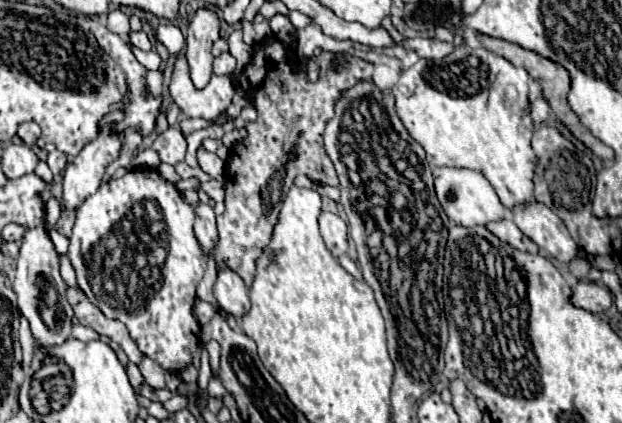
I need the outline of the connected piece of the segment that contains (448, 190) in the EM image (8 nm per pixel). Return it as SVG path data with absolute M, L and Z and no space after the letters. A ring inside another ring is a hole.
M436 167L432 169L434 175L434 187L438 201L444 209L444 213L458 225L462 227L472 227L472 225L486 225L488 221L498 221L506 215L506 207L498 201L496 191L492 185L482 177L478 171L470 169L448 169L448 167Z

